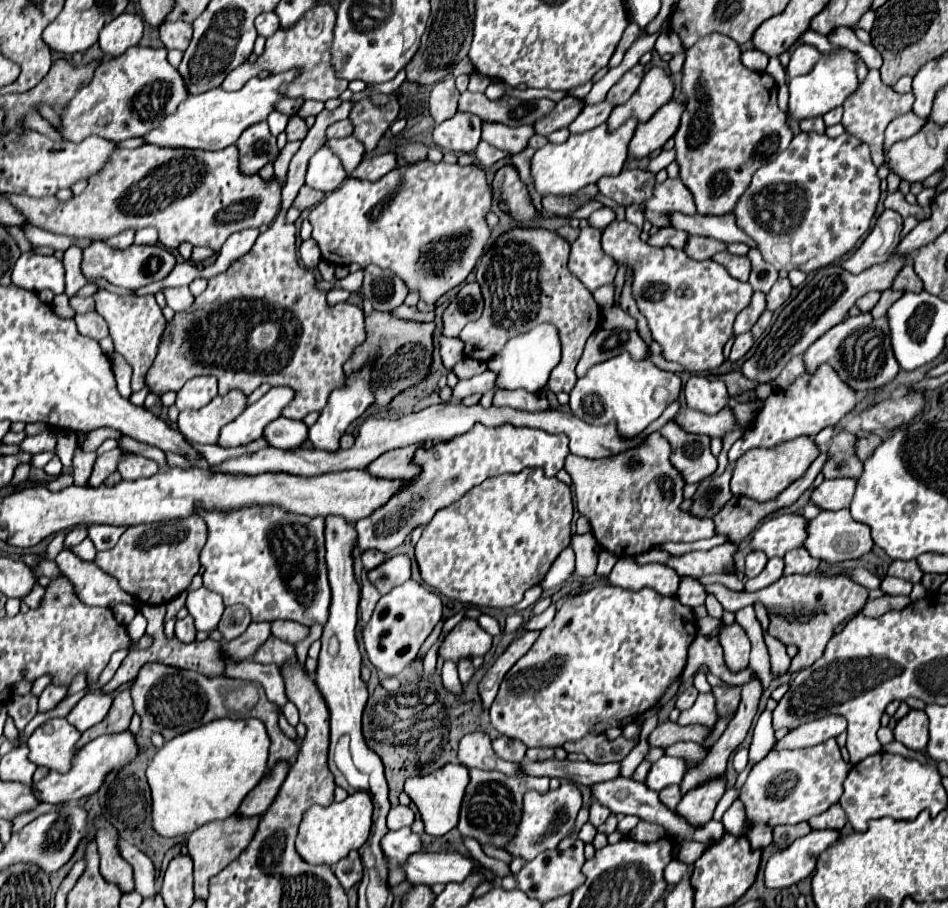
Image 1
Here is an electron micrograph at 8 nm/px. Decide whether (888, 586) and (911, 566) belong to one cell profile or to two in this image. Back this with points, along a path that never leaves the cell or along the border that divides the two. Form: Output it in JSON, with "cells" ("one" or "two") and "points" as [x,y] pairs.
{"cells":"two","points":[[887,575],[898,577],[901,579],[906,579],[907,581],[909,581],[909,583],[912,583],[913,585]]}

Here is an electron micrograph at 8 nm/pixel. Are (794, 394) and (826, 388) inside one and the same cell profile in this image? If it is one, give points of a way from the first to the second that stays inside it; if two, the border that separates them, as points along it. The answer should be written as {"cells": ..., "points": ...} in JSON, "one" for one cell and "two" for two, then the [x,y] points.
{"cells":"one","points":[[797,398]]}

